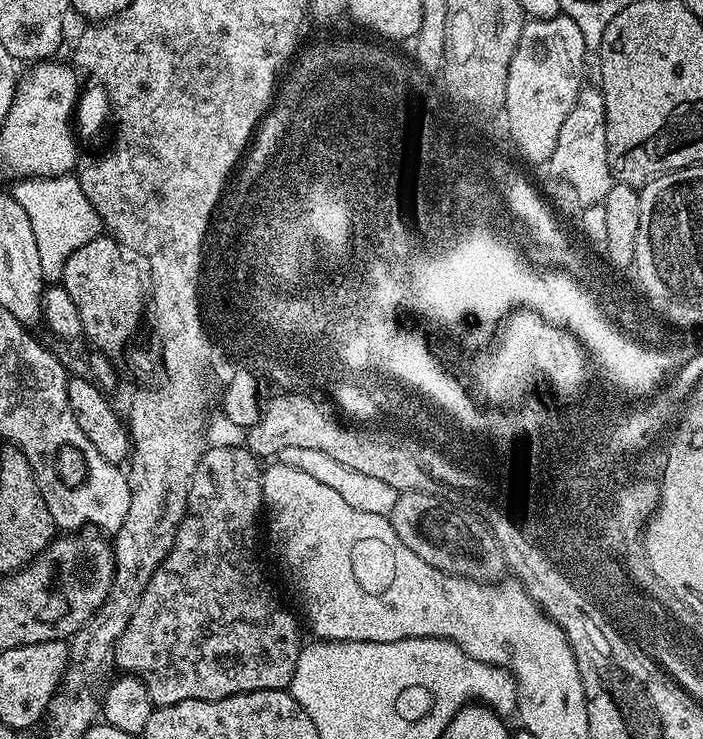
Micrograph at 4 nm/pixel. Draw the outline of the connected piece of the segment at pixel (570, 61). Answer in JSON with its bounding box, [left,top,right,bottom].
[502,14,584,165]

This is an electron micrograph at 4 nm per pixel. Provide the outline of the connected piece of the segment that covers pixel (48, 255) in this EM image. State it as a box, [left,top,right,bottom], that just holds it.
[10,175,101,281]

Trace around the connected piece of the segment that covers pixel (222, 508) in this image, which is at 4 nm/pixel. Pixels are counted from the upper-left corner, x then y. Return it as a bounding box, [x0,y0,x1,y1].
[114,444,302,706]

